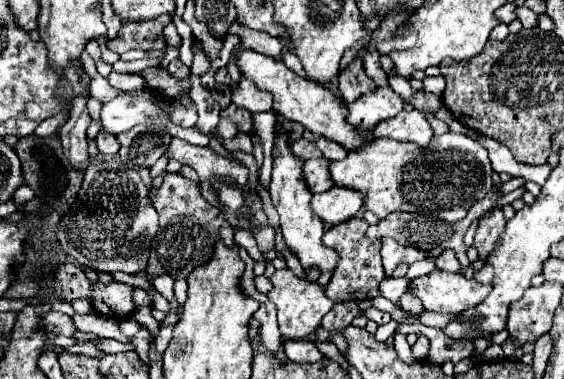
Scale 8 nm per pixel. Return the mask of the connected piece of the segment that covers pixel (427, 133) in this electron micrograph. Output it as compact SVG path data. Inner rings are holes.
M417 109L401 111L397 117L385 119L383 123L373 127L375 137L389 137L395 141L409 141L427 147L433 137L433 131L425 119L425 115Z

